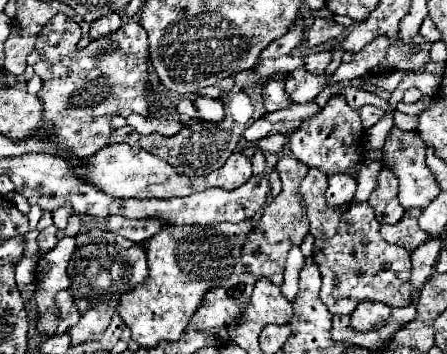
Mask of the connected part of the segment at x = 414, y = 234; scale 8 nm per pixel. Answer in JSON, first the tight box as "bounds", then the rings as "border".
{"bounds":[382,208,428,252],"border":[[[410,208],[406,210],[406,214],[402,216],[402,220],[394,226],[382,226],[382,236],[388,242],[394,242],[402,248],[406,248],[408,252],[414,252],[414,248],[418,248],[418,244],[424,244],[428,234],[418,226],[418,216],[420,216],[420,208]]]}

